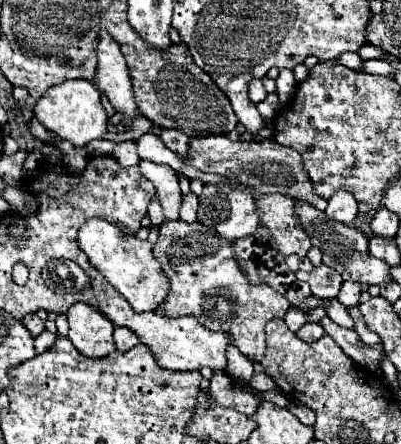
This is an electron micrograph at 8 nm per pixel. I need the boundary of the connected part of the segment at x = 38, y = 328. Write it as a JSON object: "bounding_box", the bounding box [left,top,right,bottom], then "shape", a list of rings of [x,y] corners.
{"bounding_box":[21,313,45,337],"shape":[[[31,313],[31,315],[25,315],[25,317],[21,319],[21,323],[23,323],[23,325],[29,329],[29,333],[31,333],[33,337],[37,337],[37,335],[39,335],[39,333],[45,329],[43,321],[41,321],[37,315],[33,315],[33,313]]]}

